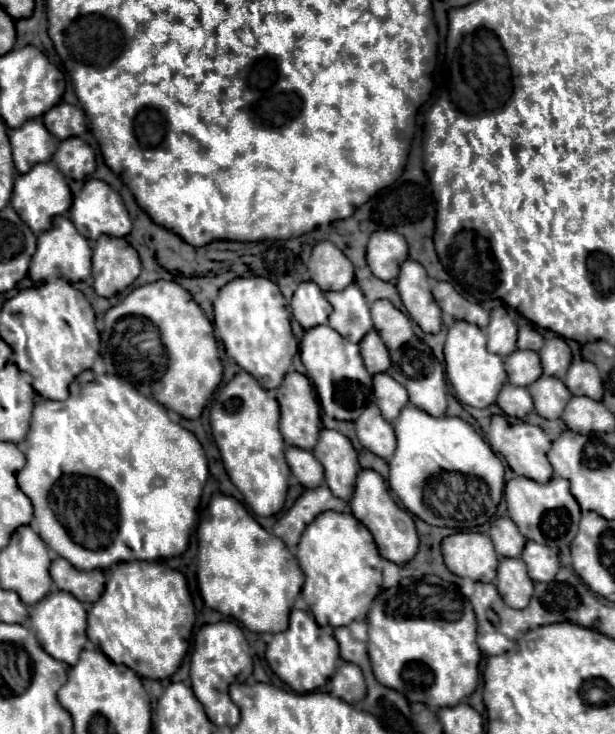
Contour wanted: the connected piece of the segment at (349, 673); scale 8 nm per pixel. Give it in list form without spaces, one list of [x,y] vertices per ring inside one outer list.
[[[344,662],[332,678],[332,694],[348,704],[356,704],[366,696],[366,684],[360,666]]]

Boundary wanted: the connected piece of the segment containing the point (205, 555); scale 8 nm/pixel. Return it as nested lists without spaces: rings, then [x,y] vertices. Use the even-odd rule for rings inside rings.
[[[218,494],[200,514],[198,528],[198,586],[208,608],[220,614],[232,616],[252,632],[282,632],[288,628],[288,614],[294,606],[296,596],[302,590],[304,574],[300,572],[298,560],[288,552],[280,538],[268,534],[248,510],[232,496]]]

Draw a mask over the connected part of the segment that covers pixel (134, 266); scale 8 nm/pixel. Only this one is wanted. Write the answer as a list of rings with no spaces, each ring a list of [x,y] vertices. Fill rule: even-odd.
[[[98,238],[92,256],[94,290],[110,298],[124,292],[140,274],[138,252],[124,238]]]

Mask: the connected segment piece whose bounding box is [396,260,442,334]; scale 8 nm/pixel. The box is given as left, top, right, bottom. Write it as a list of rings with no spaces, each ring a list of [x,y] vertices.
[[[416,260],[404,262],[396,286],[406,310],[418,326],[428,334],[438,334],[442,328],[442,310],[432,296],[428,274],[422,264]]]

